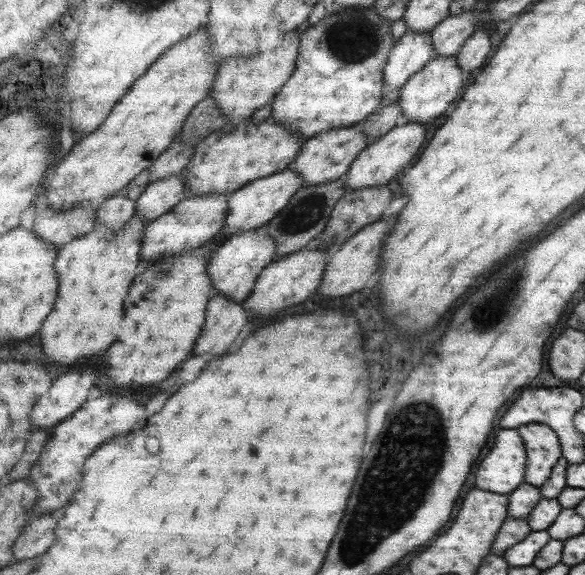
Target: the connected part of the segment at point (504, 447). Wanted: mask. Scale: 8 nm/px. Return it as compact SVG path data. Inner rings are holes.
M517 429L501 430L493 450L479 462L475 486L495 494L511 494L526 480L526 442Z

